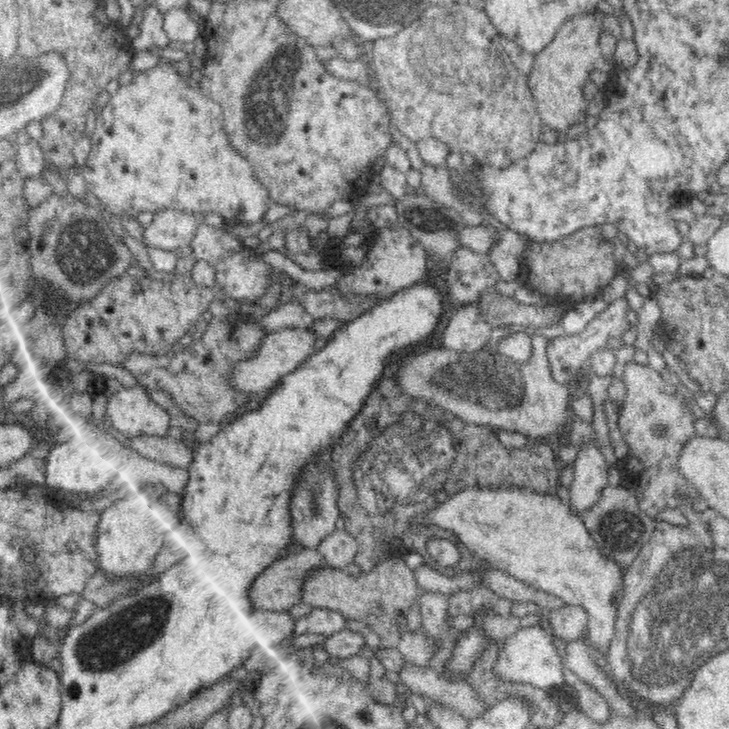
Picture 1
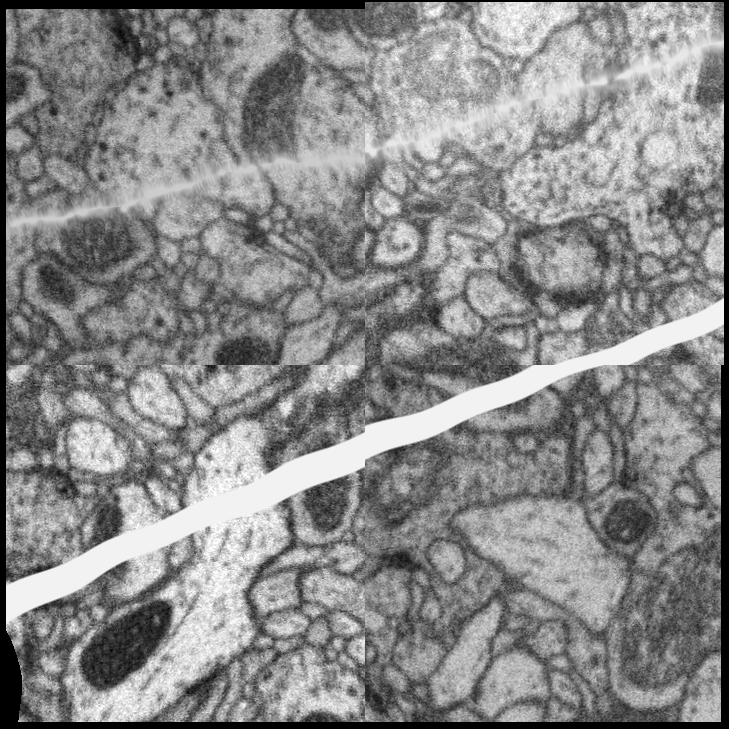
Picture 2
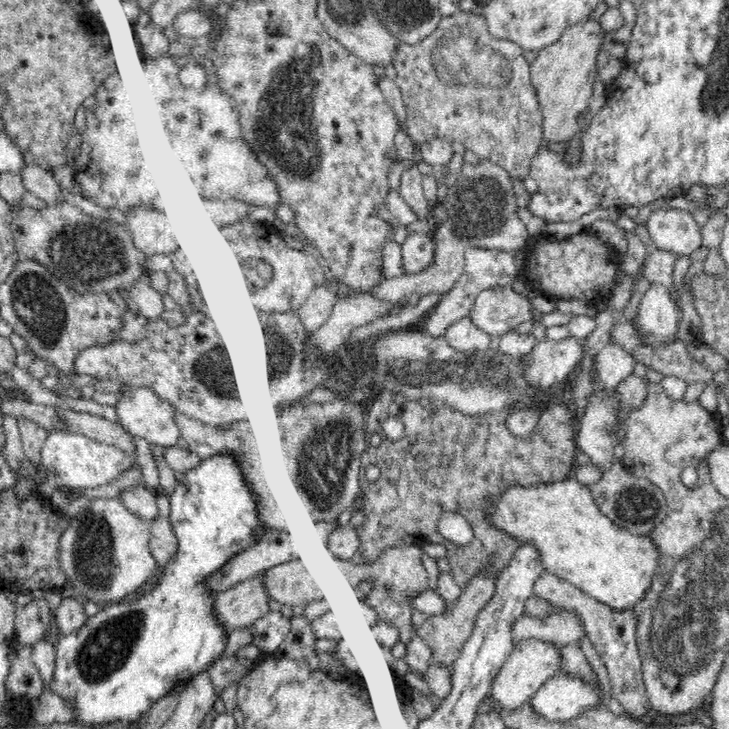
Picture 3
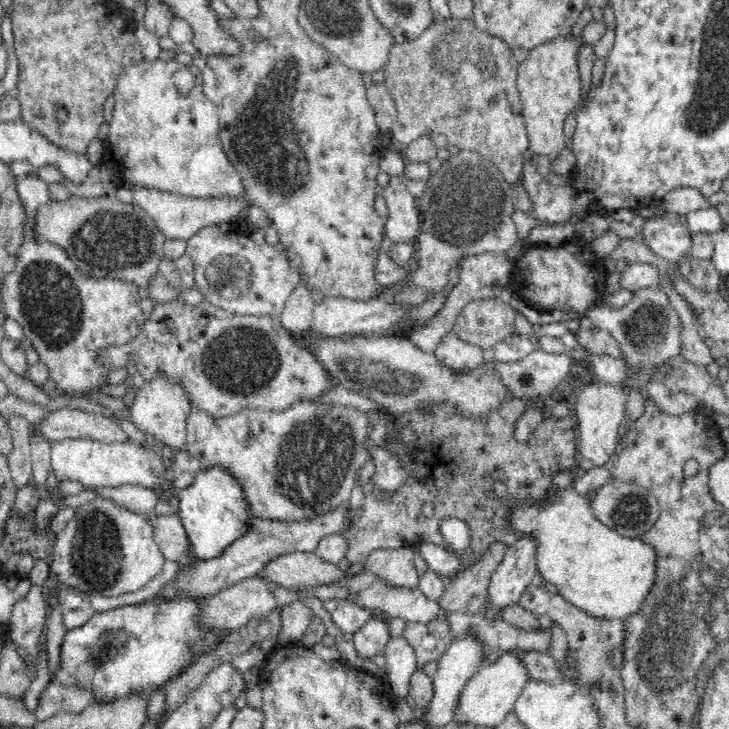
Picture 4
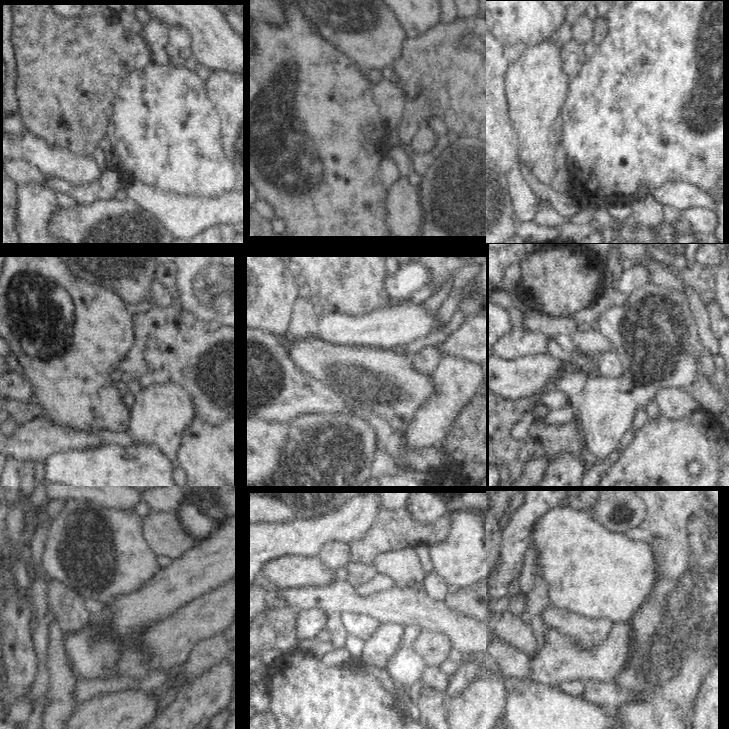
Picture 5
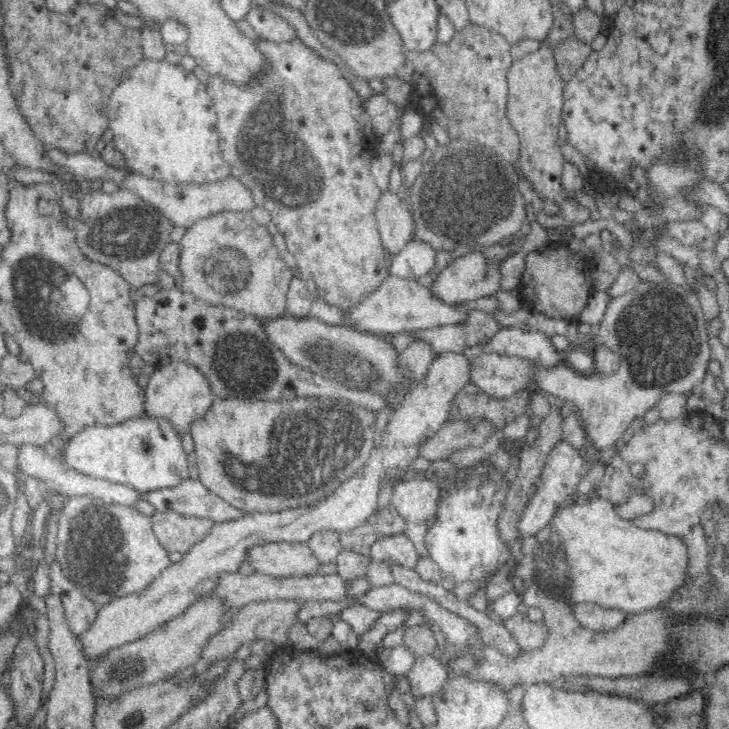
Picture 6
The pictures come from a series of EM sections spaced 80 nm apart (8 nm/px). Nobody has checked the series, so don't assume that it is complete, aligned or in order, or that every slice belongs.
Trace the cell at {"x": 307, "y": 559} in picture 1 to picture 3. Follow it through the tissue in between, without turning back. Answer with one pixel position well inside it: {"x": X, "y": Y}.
{"x": 239, "y": 607}

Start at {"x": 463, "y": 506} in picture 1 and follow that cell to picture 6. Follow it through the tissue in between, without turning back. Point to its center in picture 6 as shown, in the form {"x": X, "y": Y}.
{"x": 611, "y": 562}

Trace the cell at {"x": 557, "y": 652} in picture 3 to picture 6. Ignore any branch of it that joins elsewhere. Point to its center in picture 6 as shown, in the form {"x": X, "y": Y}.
{"x": 466, "y": 707}

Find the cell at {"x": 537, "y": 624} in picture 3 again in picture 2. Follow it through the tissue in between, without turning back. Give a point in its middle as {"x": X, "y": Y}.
{"x": 551, "y": 639}

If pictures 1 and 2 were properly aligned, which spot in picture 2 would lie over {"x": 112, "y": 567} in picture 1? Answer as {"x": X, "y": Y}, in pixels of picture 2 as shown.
{"x": 124, "y": 571}

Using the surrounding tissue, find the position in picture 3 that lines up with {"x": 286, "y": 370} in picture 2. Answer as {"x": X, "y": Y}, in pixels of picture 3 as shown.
{"x": 298, "y": 386}

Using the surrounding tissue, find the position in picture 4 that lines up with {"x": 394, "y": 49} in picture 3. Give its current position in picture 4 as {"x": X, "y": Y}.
{"x": 381, "y": 48}

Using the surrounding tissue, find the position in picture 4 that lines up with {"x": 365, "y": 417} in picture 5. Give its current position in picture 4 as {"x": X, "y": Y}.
{"x": 362, "y": 404}

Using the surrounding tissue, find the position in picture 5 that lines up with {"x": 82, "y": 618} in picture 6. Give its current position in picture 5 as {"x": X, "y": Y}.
{"x": 73, "y": 618}

